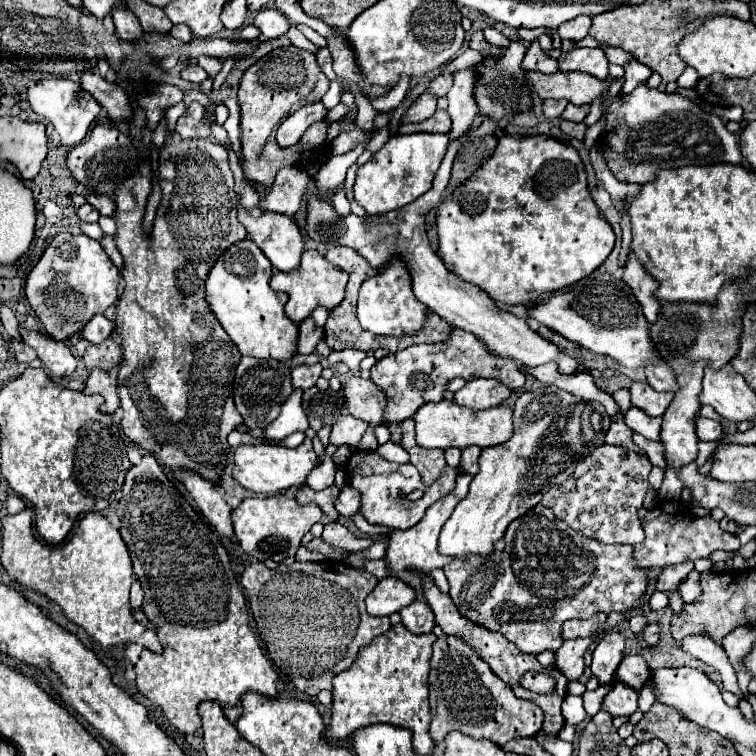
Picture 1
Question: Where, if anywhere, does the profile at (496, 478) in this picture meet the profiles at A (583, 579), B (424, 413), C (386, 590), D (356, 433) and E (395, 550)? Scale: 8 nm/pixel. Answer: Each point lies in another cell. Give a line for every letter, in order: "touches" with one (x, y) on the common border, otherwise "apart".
A: touches (474, 556)
B: touches (509, 438)
C: apart
D: apart
E: touches (447, 520)

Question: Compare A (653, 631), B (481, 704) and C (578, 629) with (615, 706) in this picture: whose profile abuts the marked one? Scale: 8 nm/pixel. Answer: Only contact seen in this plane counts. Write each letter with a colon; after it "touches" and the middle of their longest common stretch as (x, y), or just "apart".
A: apart
B: apart
C: apart

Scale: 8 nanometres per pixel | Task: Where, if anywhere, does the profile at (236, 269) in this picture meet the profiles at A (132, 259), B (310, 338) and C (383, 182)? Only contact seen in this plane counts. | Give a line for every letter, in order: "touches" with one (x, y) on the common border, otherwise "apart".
A: touches (209, 306)
B: touches (297, 338)
C: apart

